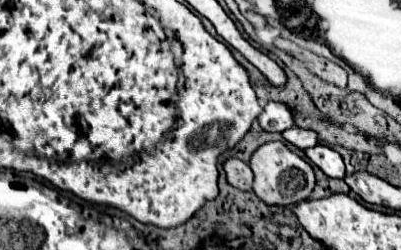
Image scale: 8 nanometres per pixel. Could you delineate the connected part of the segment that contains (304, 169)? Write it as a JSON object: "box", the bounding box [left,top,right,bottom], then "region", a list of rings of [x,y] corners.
{"box":[249,141,315,207],"region":[[[271,141],[271,143],[261,145],[253,153],[253,157],[249,161],[249,167],[255,173],[253,191],[267,205],[283,205],[283,207],[285,205],[293,205],[293,203],[305,201],[311,195],[311,191],[315,189],[315,173],[313,173],[313,167],[305,159],[301,159],[299,155],[295,155],[281,141]]]}

